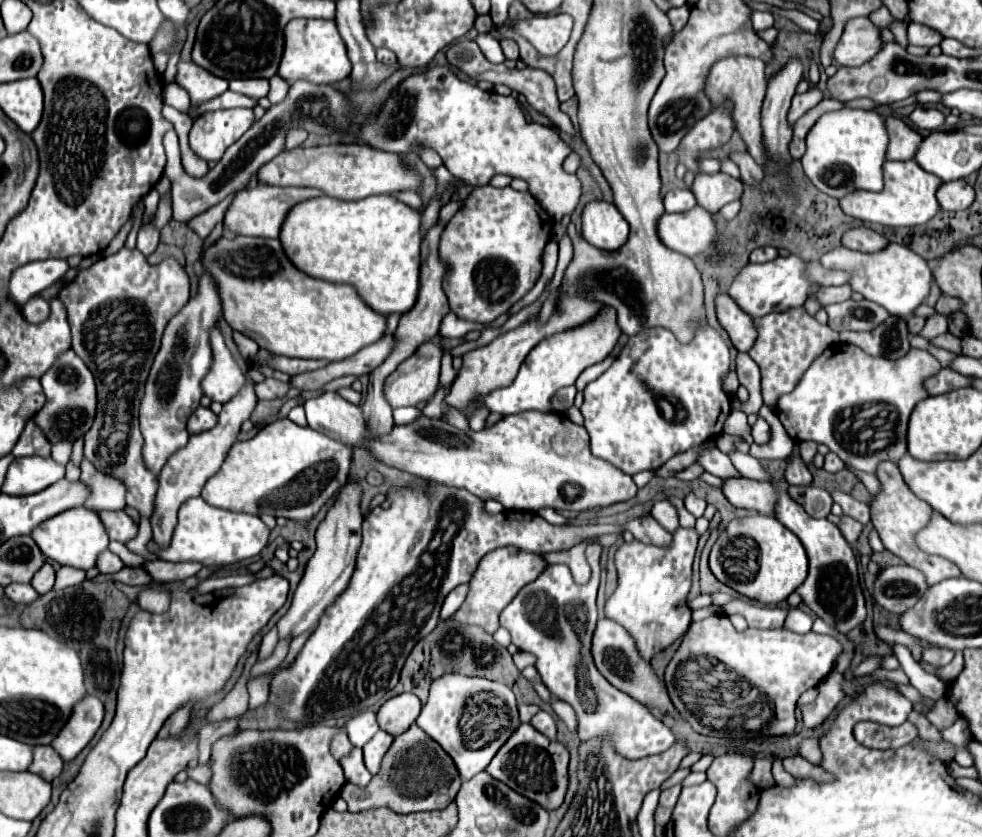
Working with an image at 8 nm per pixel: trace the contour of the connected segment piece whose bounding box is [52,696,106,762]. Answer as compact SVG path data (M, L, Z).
M86 696L76 704L76 712L72 712L72 722L64 726L64 732L56 736L54 750L66 760L74 760L94 738L102 720L104 720L104 704L96 696Z

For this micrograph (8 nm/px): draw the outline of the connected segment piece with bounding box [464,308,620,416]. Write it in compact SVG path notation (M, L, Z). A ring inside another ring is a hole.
M612 308L612 320L596 320L596 324L588 324L588 328L576 328L576 332L562 332L560 336L552 336L552 340L540 342L530 356L526 356L524 364L520 366L518 376L510 386L498 388L490 394L478 396L468 404L464 410L466 416L472 416L480 408L486 408L488 412L496 412L500 416L520 414L526 410L538 410L538 412L554 412L552 398L554 394L576 382L580 372L596 362L602 362L614 348L616 340L620 336L620 328L616 324L616 312Z

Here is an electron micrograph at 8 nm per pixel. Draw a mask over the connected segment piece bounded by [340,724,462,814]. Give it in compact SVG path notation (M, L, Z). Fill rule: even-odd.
M412 724L404 734L394 738L394 744L390 746L390 750L382 760L380 774L372 778L372 784L368 784L368 788L360 788L348 782L340 790L340 797L346 801L349 812L362 812L386 806L398 814L410 814L420 810L446 808L450 802L454 802L460 786L462 778L452 758L442 750L438 742L434 742L426 732L422 732L416 724Z

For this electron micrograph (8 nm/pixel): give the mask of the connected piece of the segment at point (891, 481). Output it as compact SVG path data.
M880 464L880 470L876 472L876 476L882 480L882 492L874 498L870 514L872 514L872 524L878 532L884 548L890 550L892 554L896 554L898 558L902 558L908 566L914 566L920 572L924 572L928 584L938 584L946 578L960 576L960 568L956 564L952 564L950 560L944 560L942 556L926 554L916 544L916 534L928 526L928 522L936 514L934 508L928 506L924 500L920 500L916 494L912 494L912 490L904 482L900 470L896 468L896 464Z

